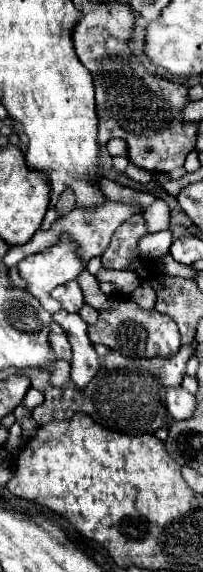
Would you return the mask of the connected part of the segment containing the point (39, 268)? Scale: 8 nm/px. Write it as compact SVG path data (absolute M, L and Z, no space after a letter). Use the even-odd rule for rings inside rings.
M59 237L51 249L43 249L43 253L35 253L19 261L19 273L29 283L27 291L37 297L43 309L49 313L61 309L61 305L53 301L49 293L57 285L77 279L83 269L85 265L79 261L79 253L75 253L75 245L71 245L67 237Z

